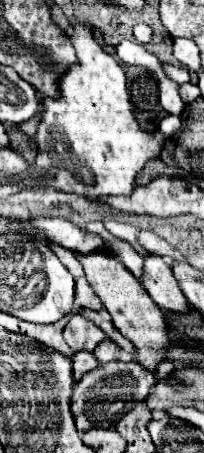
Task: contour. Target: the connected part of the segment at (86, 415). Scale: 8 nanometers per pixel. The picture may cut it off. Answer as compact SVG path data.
M107 362L107 364L101 364L99 368L95 368L93 372L89 372L89 374L85 374L83 378L81 378L81 382L77 382L77 386L75 386L75 396L73 396L73 402L71 402L71 412L73 412L73 416L75 416L75 424L77 424L77 430L83 434L83 432L87 432L89 428L95 428L97 426L97 404L103 404L103 402L115 402L115 400L121 400L117 394L117 390L115 390L115 378L113 376L129 376L129 384L137 384L137 390L143 394L139 394L137 392L137 400L139 398L143 398L145 400L145 396L149 394L149 386L153 386L155 384L155 376L151 376L147 370L143 370L141 368L141 364L137 364L137 362L131 362L131 364L119 364L119 362Z

